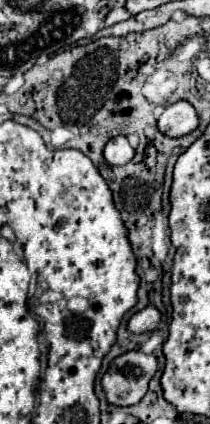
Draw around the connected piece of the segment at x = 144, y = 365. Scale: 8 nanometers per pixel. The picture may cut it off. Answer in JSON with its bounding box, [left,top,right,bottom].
[102,350,158,406]

